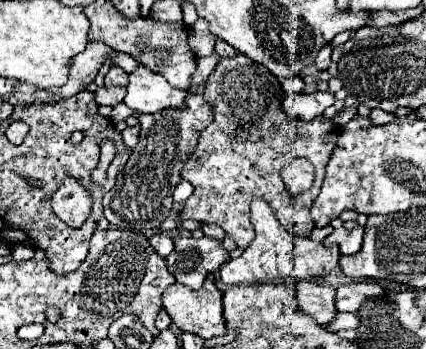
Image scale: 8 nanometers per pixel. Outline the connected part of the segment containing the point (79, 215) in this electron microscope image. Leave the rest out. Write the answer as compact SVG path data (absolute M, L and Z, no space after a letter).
M67 178L53 196L53 212L71 228L81 228L91 210L91 196L85 188Z

